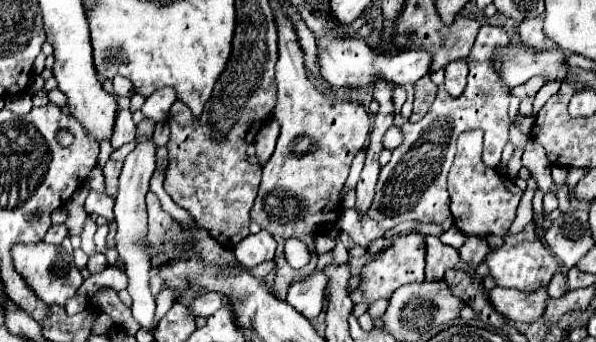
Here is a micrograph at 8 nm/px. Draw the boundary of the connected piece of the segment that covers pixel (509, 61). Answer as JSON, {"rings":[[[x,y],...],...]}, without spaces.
{"rings":[[[509,45],[507,49],[501,49],[501,53],[497,53],[493,65],[509,87],[521,85],[535,75],[543,77],[545,83],[549,81],[563,83],[569,75],[565,53],[559,49],[545,51],[545,55],[537,55],[533,49],[521,49],[519,45]]]}

